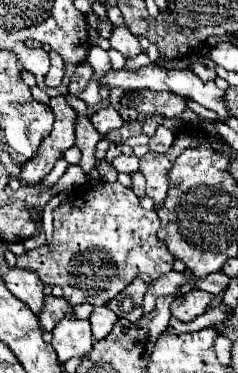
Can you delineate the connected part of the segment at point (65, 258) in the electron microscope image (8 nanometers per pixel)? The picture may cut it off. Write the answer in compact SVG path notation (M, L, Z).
M89 181L53 211L51 241L17 257L17 267L33 269L43 283L59 285L73 305L107 305L139 273L159 279L171 271L175 257L157 239L157 231L157 213L143 209L129 187L117 181Z

